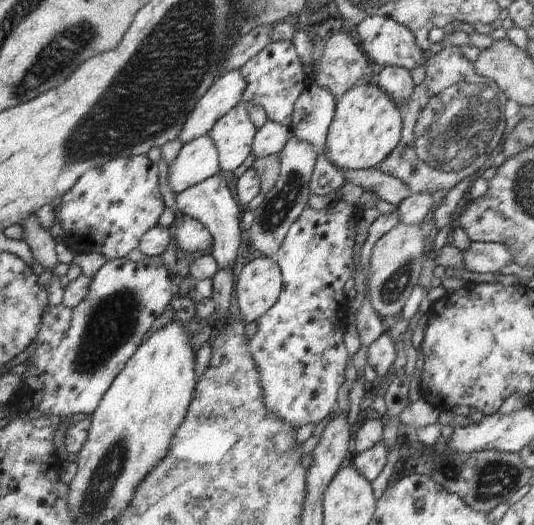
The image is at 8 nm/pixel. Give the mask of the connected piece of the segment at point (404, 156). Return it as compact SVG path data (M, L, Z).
M449 45L449 47L444 47L435 55L428 55L424 68L426 77L420 85L414 87L413 93L411 93L411 97L409 97L409 103L398 104L398 108L402 113L403 122L399 145L397 145L376 168L383 173L401 179L401 181L409 187L409 191L411 191L412 194L426 193L433 195L436 191L451 191L457 183L461 183L463 179L473 175L474 172L478 171L487 163L487 159L491 157L493 149L499 145L501 135L504 135L503 111L505 103L507 103L507 97L503 95L502 91L499 91L499 87L497 87L494 81L483 77L478 71L475 71L473 62L463 57L463 53L459 51L459 46Z

